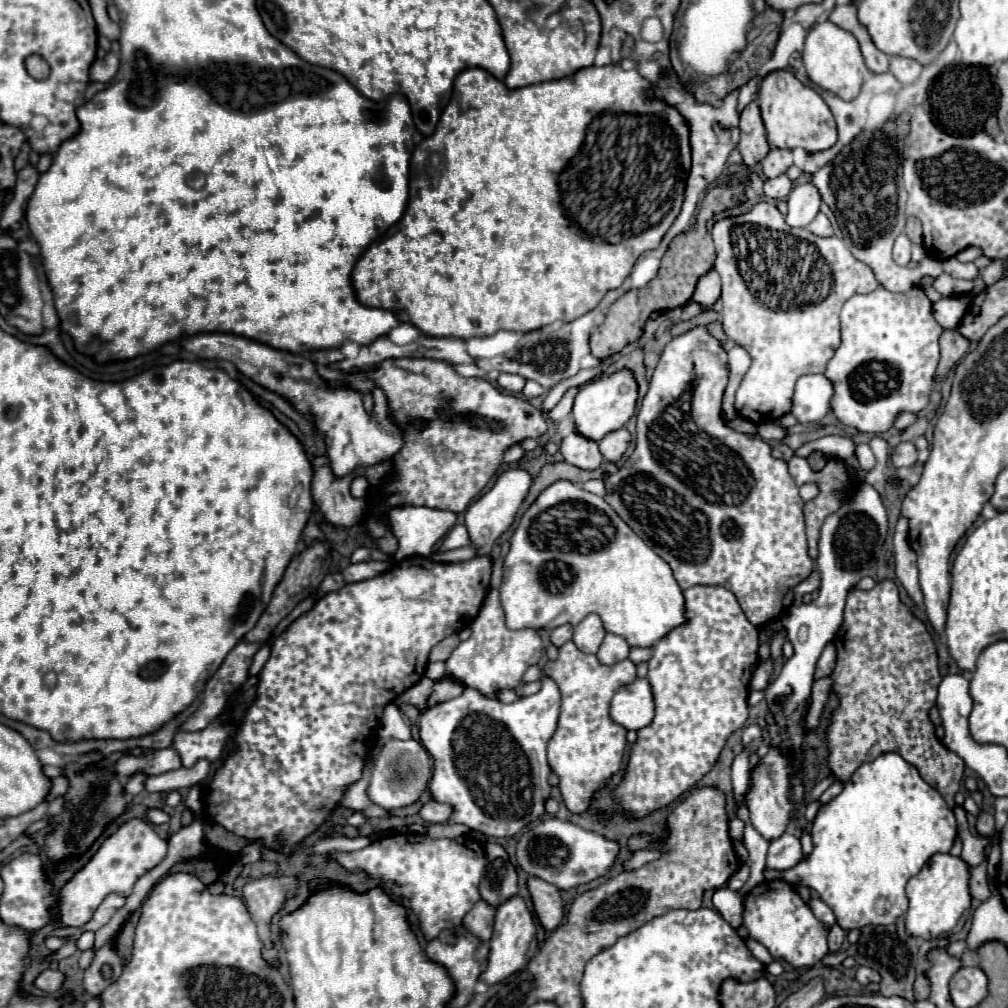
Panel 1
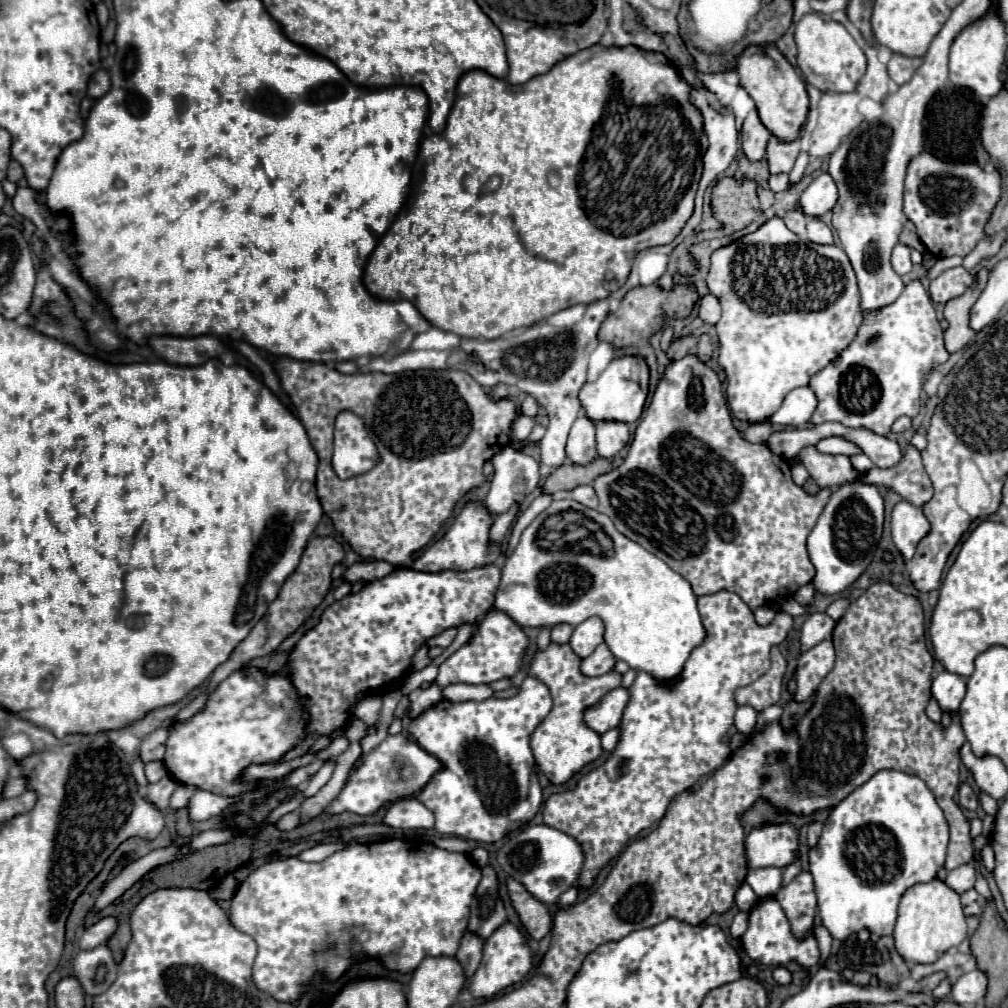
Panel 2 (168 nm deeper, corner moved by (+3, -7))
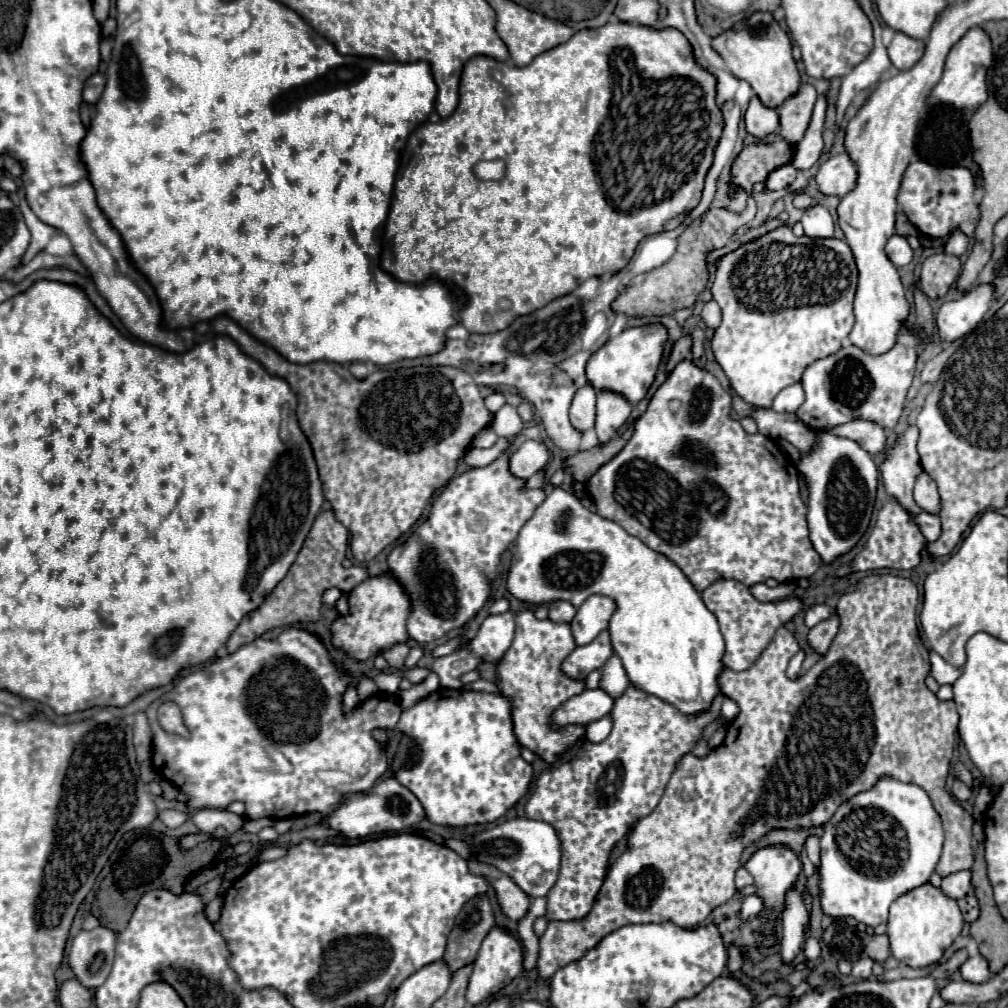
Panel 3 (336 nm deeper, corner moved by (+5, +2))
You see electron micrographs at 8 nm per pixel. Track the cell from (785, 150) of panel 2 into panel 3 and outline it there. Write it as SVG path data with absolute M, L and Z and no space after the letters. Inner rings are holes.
M802 85L798 95L788 99L784 107L778 109L780 115L780 137L790 145L796 147L804 137L804 131L810 123L810 113L816 101L816 89L812 85Z

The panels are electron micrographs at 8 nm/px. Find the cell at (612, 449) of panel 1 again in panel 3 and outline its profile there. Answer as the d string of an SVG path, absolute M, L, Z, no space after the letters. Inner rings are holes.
M600 391L598 401L596 401L596 435L600 443L608 443L616 431L626 423L630 417L630 403L610 391Z

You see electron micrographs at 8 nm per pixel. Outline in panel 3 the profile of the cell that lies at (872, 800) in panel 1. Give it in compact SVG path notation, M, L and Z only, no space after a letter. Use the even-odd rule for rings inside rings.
M884 775L870 787L848 801L844 801L832 819L824 825L820 839L820 867L818 867L818 889L820 889L820 907L828 917L854 917L856 921L876 927L888 921L888 907L906 891L924 885L940 859L944 843L942 819L932 807L928 793L914 785L902 783L890 775Z

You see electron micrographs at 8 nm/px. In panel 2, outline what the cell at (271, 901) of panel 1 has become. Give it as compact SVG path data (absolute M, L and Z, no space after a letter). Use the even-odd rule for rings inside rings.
M398 838L392 840L382 840L382 842L370 842L370 844L354 844L348 846L344 850L334 852L332 856L328 856L322 862L302 862L298 858L278 858L278 860L270 860L266 864L262 864L260 868L256 868L238 888L238 892L232 898L232 906L230 906L230 922L234 924L234 928L238 928L240 932L252 936L258 944L258 956L254 960L252 966L252 980L256 984L258 990L274 996L280 1002L298 1002L300 996L304 992L310 990L312 978L320 972L322 978L326 982L336 982L340 980L352 966L352 960L368 960L374 958L378 960L384 968L392 970L392 972L400 972L400 974L408 974L414 972L414 968L418 968L418 964L426 958L426 956L454 956L460 940L466 932L468 926L468 916L470 916L470 904L476 892L476 886L482 878L480 866L468 856L468 854L458 854L458 852L448 852L442 850L434 844L422 844L422 842L404 842Z

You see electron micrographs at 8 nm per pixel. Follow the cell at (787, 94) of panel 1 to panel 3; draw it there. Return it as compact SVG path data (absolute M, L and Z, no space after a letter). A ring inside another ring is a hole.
M754 13L746 21L736 23L734 31L726 31L712 39L714 49L724 59L726 67L738 77L750 83L754 93L766 107L780 107L788 97L800 91L800 73L792 57L792 45L788 35L774 21L772 13Z

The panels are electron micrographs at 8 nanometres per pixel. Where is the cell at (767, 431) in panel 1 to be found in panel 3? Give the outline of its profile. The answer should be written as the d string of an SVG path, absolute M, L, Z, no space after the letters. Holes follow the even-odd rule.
M854 419L850 423L830 429L830 433L860 443L860 447L864 447L870 455L880 455L886 449L886 433L880 425L876 425L872 421Z

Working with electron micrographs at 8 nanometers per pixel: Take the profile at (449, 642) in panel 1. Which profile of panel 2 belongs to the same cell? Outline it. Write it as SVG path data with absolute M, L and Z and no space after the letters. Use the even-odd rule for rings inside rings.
M422 646L414 656L412 656L412 662L410 662L410 670L422 670L430 664L432 660L428 658L428 648Z

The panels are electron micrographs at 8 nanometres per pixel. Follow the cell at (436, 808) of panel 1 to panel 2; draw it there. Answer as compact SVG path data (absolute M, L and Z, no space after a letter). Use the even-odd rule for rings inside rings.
M402 798L388 806L384 824L392 828L434 828L434 814L416 798Z

